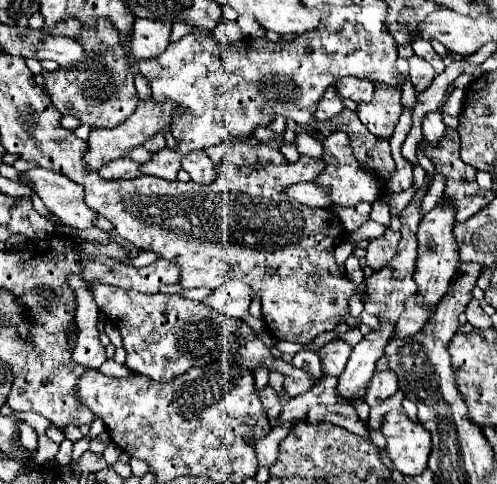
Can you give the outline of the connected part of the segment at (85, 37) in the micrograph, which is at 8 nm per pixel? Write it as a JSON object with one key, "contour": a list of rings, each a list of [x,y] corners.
{"contour":[[[73,18],[69,22],[57,22],[57,30],[49,30],[49,34],[61,38],[77,38],[81,44],[85,44],[85,50],[89,50],[89,54],[97,54],[97,58],[85,58],[85,62],[79,62],[77,66],[65,66],[55,72],[41,72],[43,86],[61,114],[73,114],[81,122],[91,124],[91,128],[113,128],[127,120],[137,108],[139,98],[133,86],[129,56],[119,40],[117,30],[113,30],[113,24],[101,18],[97,26],[81,26],[81,22]]]}

